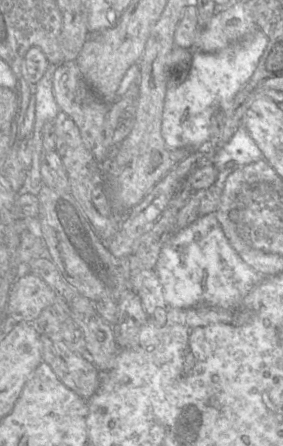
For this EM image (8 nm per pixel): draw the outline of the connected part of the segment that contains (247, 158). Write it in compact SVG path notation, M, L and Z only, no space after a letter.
M241 124L231 139L215 152L212 164L218 175L214 185L223 189L226 178L234 170L264 158L257 144Z

